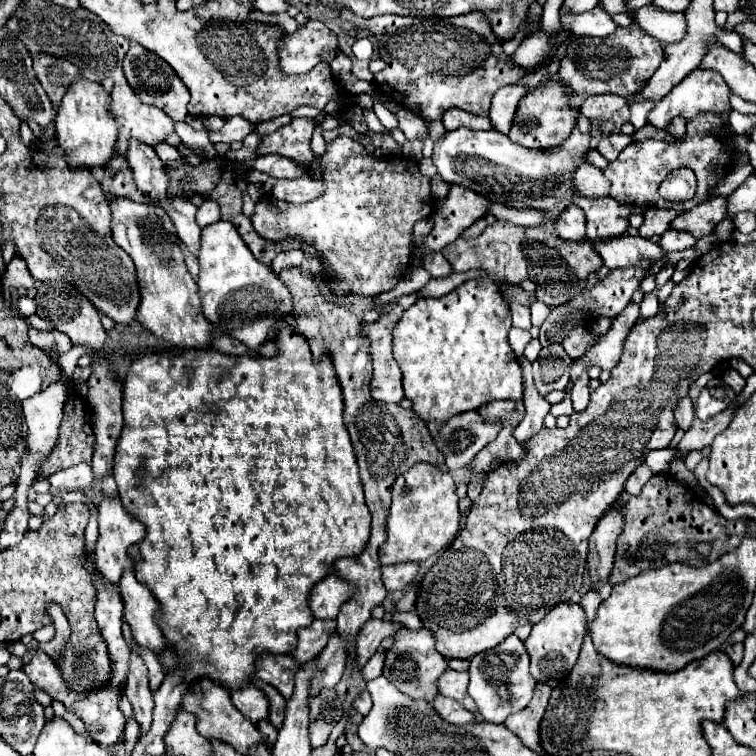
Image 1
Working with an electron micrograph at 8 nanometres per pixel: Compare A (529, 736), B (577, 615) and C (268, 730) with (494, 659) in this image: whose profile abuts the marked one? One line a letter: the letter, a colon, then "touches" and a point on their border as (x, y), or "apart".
A: touches (522, 708)
B: touches (529, 663)
C: apart

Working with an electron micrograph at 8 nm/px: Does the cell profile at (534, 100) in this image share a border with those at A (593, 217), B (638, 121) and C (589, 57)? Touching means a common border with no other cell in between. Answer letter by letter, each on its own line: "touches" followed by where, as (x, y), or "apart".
A: apart
B: apart
C: touches (570, 91)

